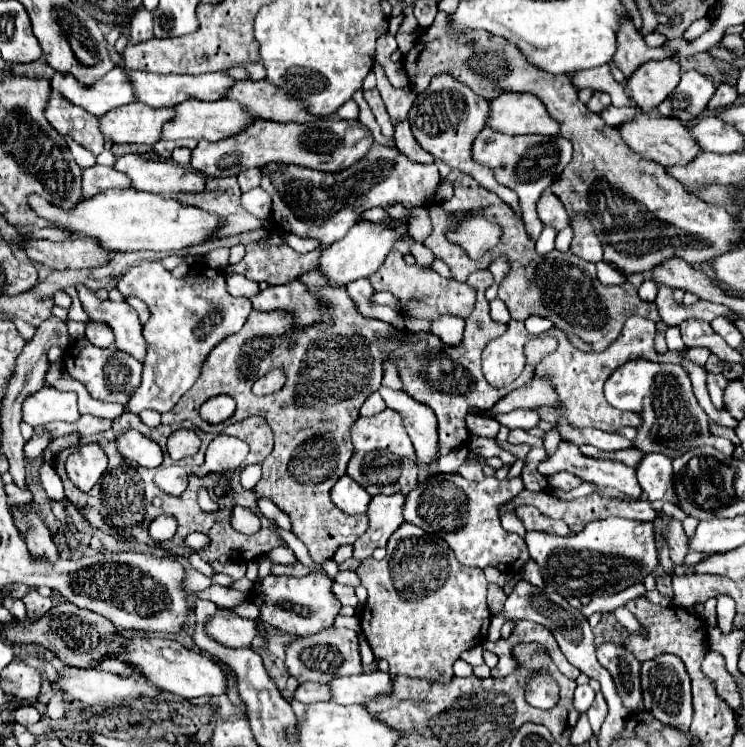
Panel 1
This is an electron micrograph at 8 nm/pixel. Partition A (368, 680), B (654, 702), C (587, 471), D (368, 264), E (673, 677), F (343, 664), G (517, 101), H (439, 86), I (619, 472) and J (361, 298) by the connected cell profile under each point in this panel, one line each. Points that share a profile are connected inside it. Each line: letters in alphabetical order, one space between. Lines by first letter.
A
B E
C I
D
F
G
H
J

